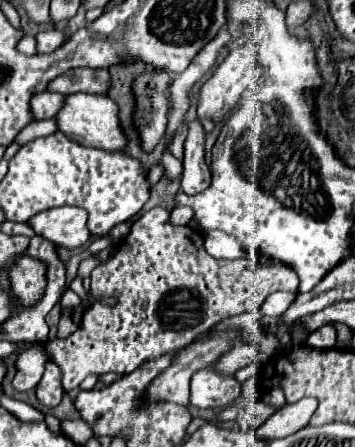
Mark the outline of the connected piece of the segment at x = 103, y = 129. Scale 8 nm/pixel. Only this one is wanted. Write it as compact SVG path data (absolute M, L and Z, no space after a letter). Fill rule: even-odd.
M70 93L64 97L60 113L56 113L56 125L64 131L70 141L82 143L86 147L98 147L108 151L118 151L124 147L126 139L118 125L118 107L106 95L88 95L88 93Z

